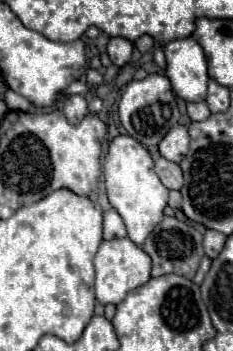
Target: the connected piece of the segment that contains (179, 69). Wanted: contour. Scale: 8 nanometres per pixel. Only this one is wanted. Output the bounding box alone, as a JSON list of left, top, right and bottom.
[165,39,207,103]

